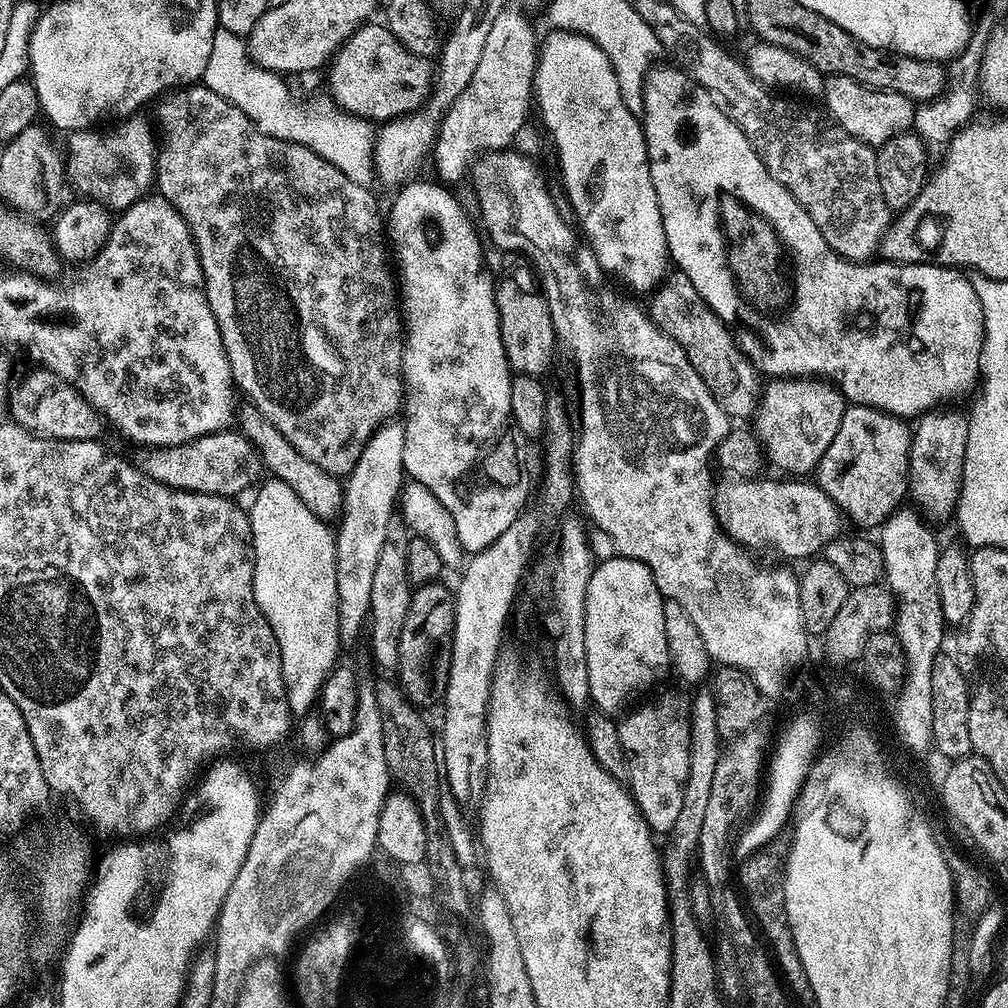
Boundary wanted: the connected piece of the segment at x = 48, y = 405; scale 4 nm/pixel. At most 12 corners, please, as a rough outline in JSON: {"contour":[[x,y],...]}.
{"contour":[[37,367],[8,390],[7,415],[52,440],[94,440],[102,417]]}

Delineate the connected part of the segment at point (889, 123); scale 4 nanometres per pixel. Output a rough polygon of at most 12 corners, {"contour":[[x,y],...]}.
{"contour":[[824,76],[822,108],[863,144],[913,127],[913,101]]}

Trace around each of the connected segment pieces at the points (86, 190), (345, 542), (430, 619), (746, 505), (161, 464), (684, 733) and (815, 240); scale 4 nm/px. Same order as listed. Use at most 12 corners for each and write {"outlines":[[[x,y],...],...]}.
{"outlines":[[[144,114],[67,133],[66,180],[123,210],[149,195],[158,142]],[[403,423],[343,481],[336,576],[374,582],[406,482]],[[413,591],[398,641],[398,687],[421,710],[443,701],[456,606]],[[724,478],[727,539],[788,560],[823,553],[846,524],[819,483]],[[243,431],[151,449],[150,478],[236,498],[261,479]],[[690,700],[619,721],[630,793],[653,833],[682,810]],[[648,73],[671,263],[768,378],[919,418],[971,279],[853,262],[708,92]]]}

